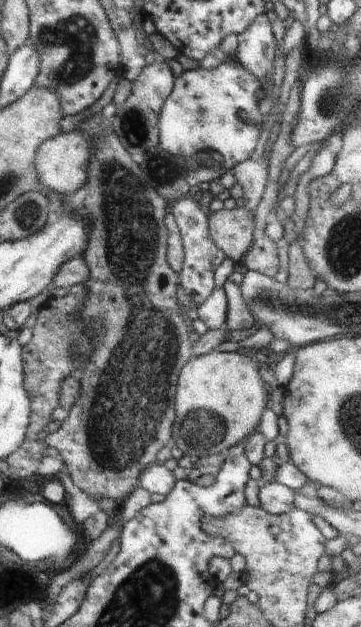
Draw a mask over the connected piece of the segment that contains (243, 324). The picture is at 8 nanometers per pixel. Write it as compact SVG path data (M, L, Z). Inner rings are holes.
M233 271L223 285L227 295L227 312L225 315L225 325L228 330L242 331L250 329L256 319L244 301L241 294L241 283L243 274L240 271Z

